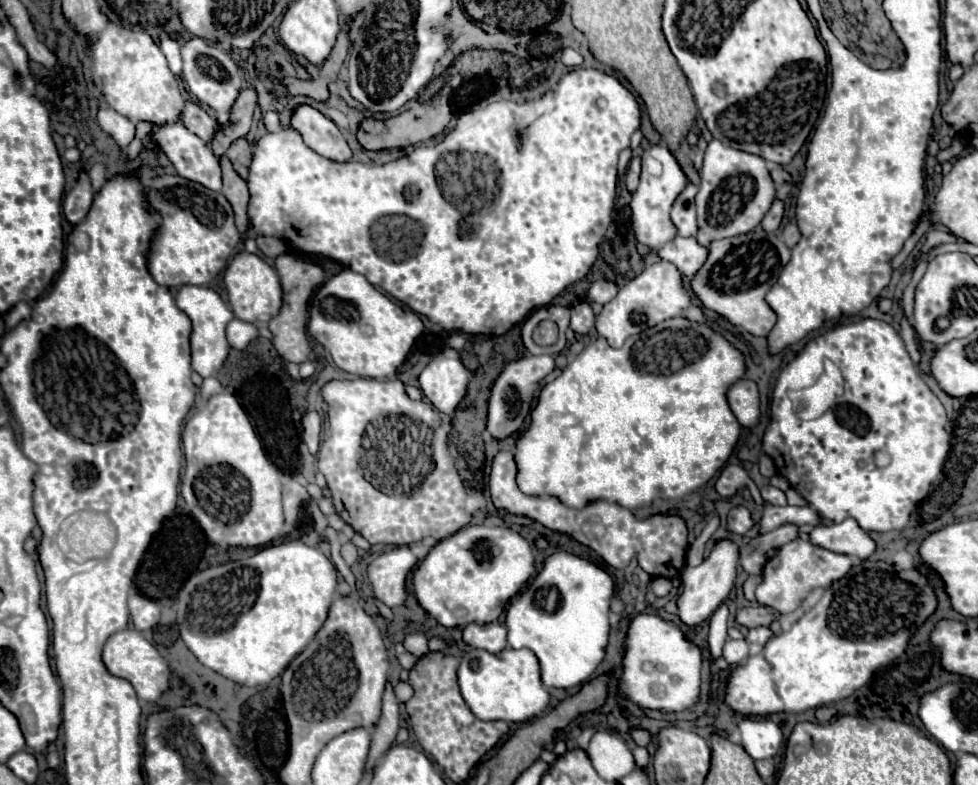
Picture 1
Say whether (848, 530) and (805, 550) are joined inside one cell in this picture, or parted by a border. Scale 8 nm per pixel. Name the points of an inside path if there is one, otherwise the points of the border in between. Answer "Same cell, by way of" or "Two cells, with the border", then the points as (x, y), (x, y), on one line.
Two cells, with the border (808, 538), (811, 540), (811, 543), (819, 545), (819, 547), (824, 547), (835, 553), (844, 553), (855, 559)

